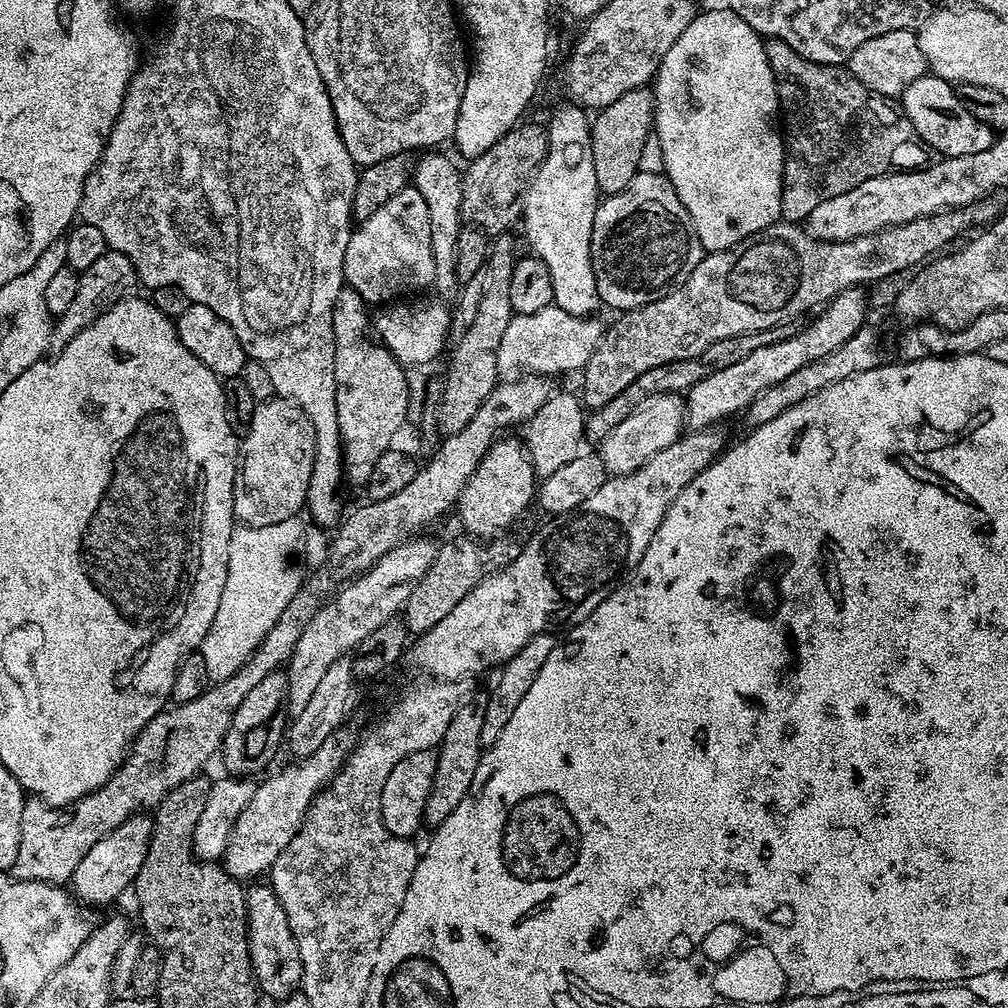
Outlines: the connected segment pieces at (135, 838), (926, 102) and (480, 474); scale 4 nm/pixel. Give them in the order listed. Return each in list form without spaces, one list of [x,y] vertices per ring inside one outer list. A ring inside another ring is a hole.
[[[148,814],[131,816],[129,820],[122,822],[122,826],[114,828],[110,834],[90,846],[86,858],[82,858],[82,862],[78,862],[78,866],[72,871],[70,881],[71,891],[81,905],[108,904],[135,885],[138,870],[142,870],[142,862],[146,862],[152,837],[152,822],[153,817]]]
[[[926,74],[910,86],[902,94],[903,115],[913,124],[916,135],[933,153],[941,157],[961,156],[962,154],[979,154],[986,150],[994,139],[994,130],[986,126],[956,96],[956,90],[948,81],[937,76]]]
[[[501,438],[490,446],[474,474],[460,491],[458,512],[460,524],[469,537],[480,542],[488,542],[497,534],[504,534],[508,527],[533,503],[537,495],[538,477],[530,462],[525,441]]]

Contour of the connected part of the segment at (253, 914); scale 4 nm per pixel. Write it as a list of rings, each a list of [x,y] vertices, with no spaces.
[[[251,885],[245,891],[247,906],[247,938],[248,956],[251,958],[253,979],[261,987],[266,988],[272,1001],[285,1000],[295,995],[303,985],[301,955],[298,951],[297,939],[290,930],[289,918],[283,909],[277,894],[271,885]]]

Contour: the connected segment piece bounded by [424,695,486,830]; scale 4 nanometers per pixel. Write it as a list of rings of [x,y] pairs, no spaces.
[[[483,695],[476,696],[473,700],[465,699],[454,718],[450,718],[450,726],[446,726],[446,734],[436,752],[434,786],[424,811],[424,824],[429,829],[435,830],[442,822],[446,822],[446,818],[471,793],[474,774],[480,771],[482,718],[486,718],[486,699]]]

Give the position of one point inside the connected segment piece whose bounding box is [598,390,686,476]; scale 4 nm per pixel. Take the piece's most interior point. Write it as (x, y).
(661, 420)

